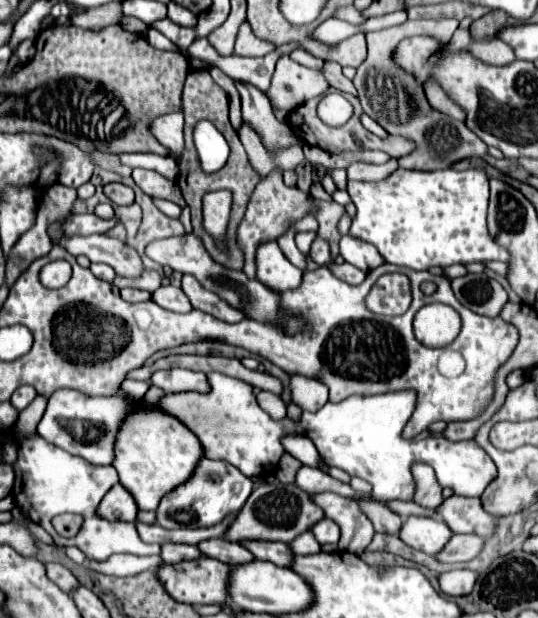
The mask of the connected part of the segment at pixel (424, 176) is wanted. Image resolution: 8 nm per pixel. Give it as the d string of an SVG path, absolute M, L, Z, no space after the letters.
M398 169L388 179L378 183L348 181L348 193L356 205L356 215L352 219L350 237L366 241L378 249L386 263L408 267L414 271L428 271L430 267L446 269L450 265L470 265L470 263L488 263L488 261L506 261L510 259L508 249L500 247L490 235L486 225L486 187L488 175L482 169L468 171L408 171Z

